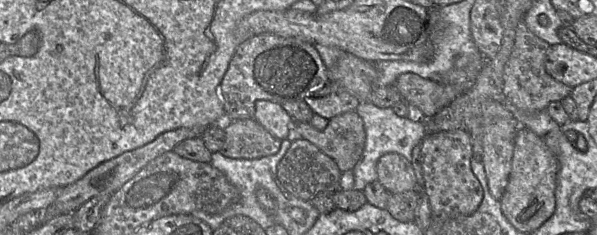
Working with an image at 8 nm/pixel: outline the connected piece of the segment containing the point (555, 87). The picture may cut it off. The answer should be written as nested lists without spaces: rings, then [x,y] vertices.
[[[521,21],[516,29],[515,43],[504,68],[503,94],[506,101],[526,112],[546,110],[551,102],[562,101],[571,95],[572,88],[555,80],[545,69],[545,60],[550,45],[533,34]]]

